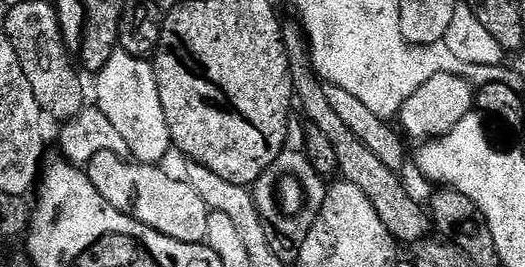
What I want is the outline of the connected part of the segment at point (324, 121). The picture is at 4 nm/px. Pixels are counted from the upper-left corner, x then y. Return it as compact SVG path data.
M295 23L284 24L283 42L291 64L291 84L294 96L297 98L298 108L300 105L304 115L308 117L306 120L319 128L329 138L329 143L333 143L337 151L337 163L342 180L353 183L353 187L361 187L365 199L373 203L373 211L381 215L381 223L385 223L385 227L396 242L418 243L424 240L430 234L427 232L433 229L428 210L424 206L422 209L411 198L410 191L403 186L403 181L399 178L400 174L394 169L385 167L385 163L381 163L381 159L377 159L377 155L373 155L373 151L369 151L369 147L365 147L365 143L361 143L361 139L357 139L357 135L353 135L353 131L349 131L349 127L345 127L345 123L341 123L341 119L334 113L329 99L325 99L324 82L311 63L309 46L302 28Z

